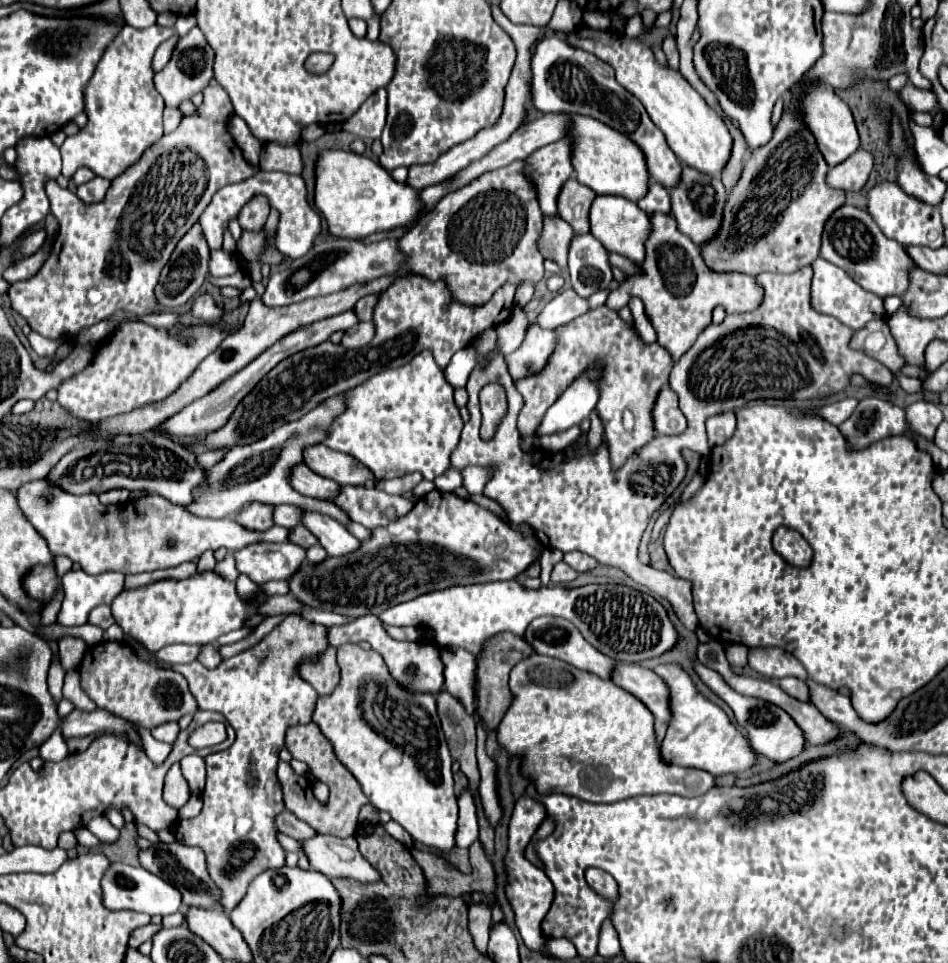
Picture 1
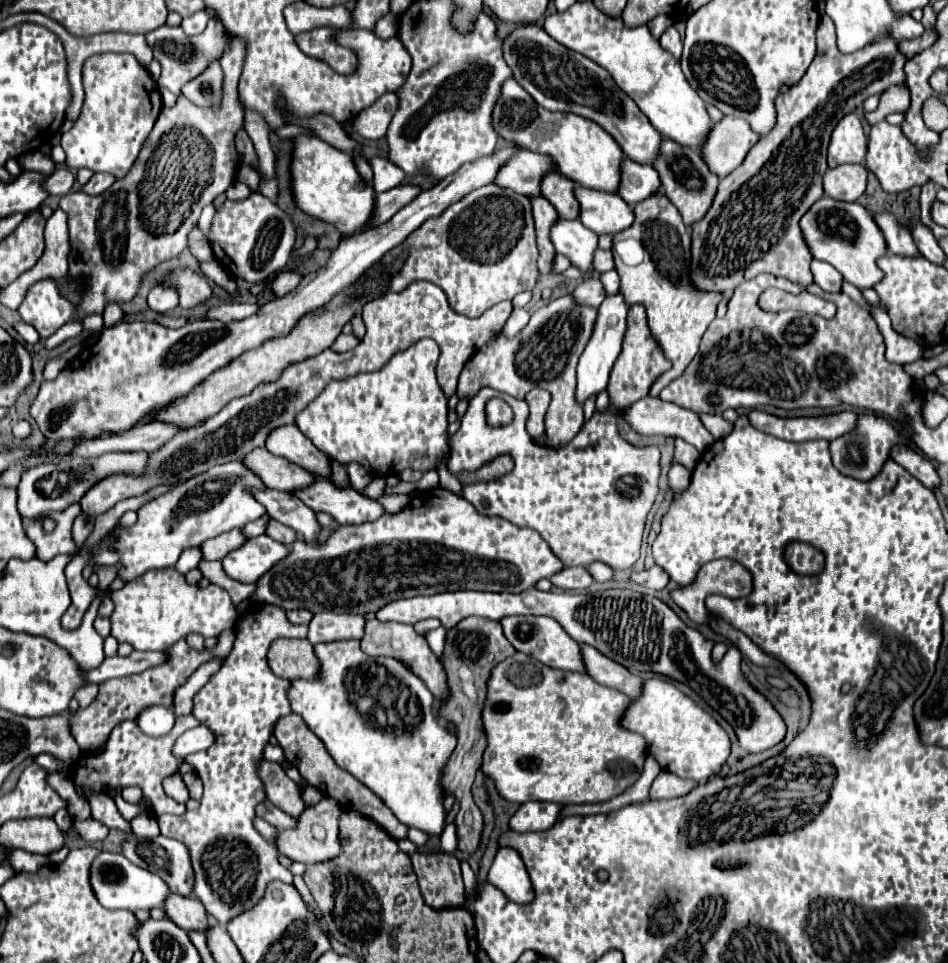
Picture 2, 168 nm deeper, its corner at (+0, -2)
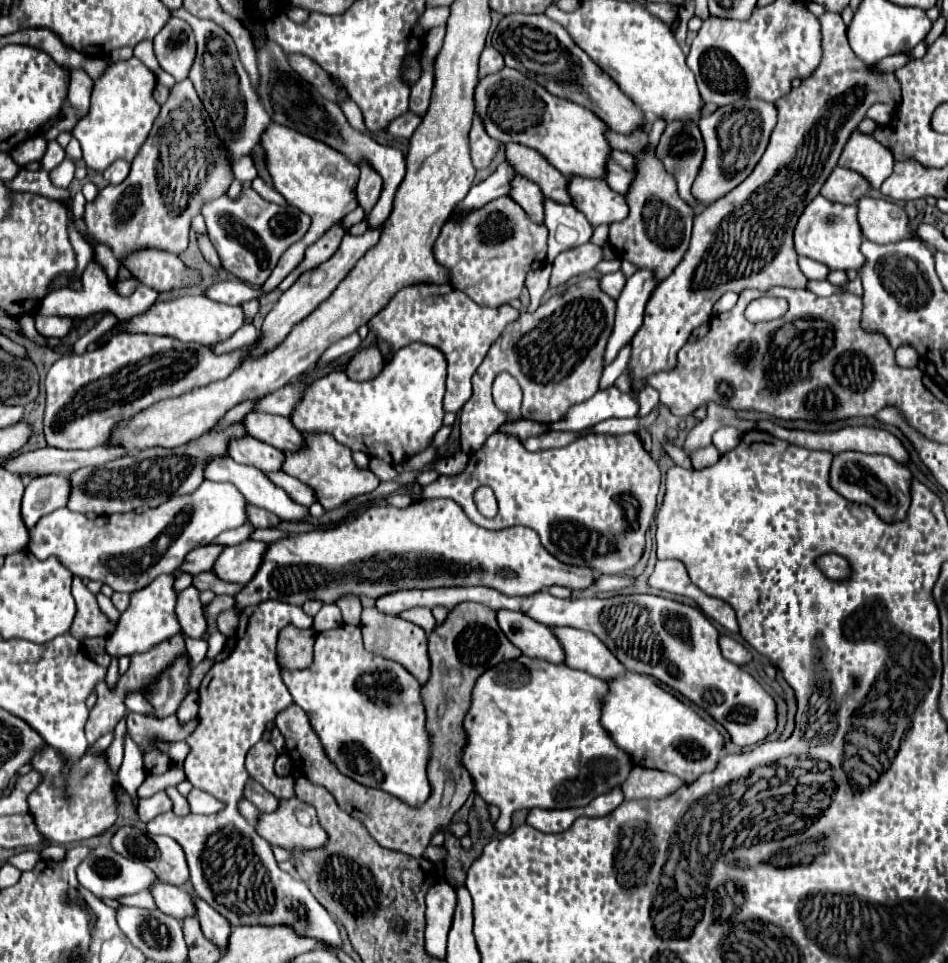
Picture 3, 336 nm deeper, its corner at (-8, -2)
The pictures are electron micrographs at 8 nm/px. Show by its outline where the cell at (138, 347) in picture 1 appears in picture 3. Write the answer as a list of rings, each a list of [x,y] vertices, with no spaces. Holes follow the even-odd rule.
[[[118,332],[92,352],[62,356],[52,364],[46,376],[46,442],[48,446],[64,450],[90,450],[102,446],[110,440],[118,424],[132,420],[148,406],[232,374],[232,370],[260,346],[260,340],[262,332],[258,332],[252,344],[216,354],[214,346],[198,342],[182,342],[178,338],[144,332]]]

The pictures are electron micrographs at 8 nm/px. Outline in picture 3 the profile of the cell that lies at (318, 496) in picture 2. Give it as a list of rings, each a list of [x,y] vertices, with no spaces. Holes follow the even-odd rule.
[[[280,472],[280,474],[268,474],[268,476],[270,476],[272,482],[276,482],[276,486],[280,486],[294,502],[300,502],[300,504],[304,504],[304,506],[312,506],[312,504],[316,502],[316,492],[314,492],[308,484],[300,482],[298,478],[288,476],[288,474],[284,474],[284,472]]]

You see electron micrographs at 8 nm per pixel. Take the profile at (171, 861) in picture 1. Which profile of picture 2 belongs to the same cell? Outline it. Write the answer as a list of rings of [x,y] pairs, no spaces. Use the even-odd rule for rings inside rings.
[[[130,836],[128,840],[122,842],[122,854],[136,866],[142,866],[146,870],[152,870],[154,874],[158,874],[160,878],[164,878],[164,882],[168,884],[168,888],[180,896],[192,896],[192,886],[194,886],[194,870],[190,864],[190,854],[186,850],[186,846],[178,840],[166,838],[166,836],[156,836],[150,840],[138,840],[136,836]]]

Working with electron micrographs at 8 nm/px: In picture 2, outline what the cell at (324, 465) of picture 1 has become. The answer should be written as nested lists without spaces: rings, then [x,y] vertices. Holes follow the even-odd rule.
[[[294,424],[278,426],[276,430],[272,430],[272,434],[268,434],[266,438],[266,450],[276,456],[288,458],[290,462],[316,476],[330,476],[330,458],[324,452],[316,450],[316,446],[312,446],[312,442],[308,442],[308,438],[304,438],[304,434],[300,434]]]

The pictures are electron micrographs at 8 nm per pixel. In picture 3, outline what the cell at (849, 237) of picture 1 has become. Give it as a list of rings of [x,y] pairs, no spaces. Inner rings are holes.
[[[824,196],[814,198],[800,216],[800,222],[796,224],[794,242],[796,242],[796,252],[800,256],[822,262],[830,270],[862,270],[866,264],[866,258],[860,252],[864,234],[858,222],[858,206],[836,204]]]

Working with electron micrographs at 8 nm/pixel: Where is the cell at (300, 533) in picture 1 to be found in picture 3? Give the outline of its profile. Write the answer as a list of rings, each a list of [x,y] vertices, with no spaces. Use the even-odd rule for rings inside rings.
[[[248,506],[248,522],[252,522],[256,528],[276,528],[280,526],[280,518],[268,510],[260,510],[256,506]]]

